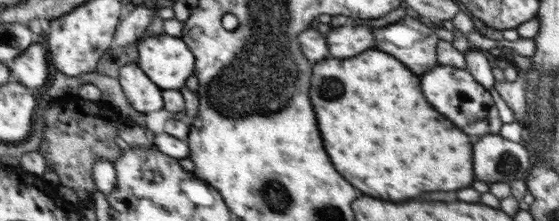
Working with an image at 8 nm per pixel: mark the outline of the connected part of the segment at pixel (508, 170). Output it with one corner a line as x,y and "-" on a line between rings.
497,134
475,138
473,166
477,166
477,180
487,184
525,181
531,172
529,152
521,144
515,144

